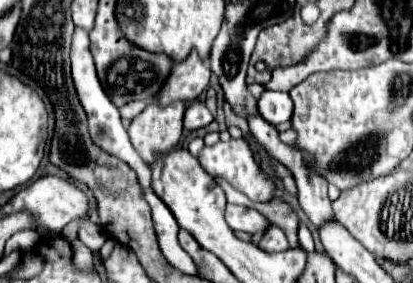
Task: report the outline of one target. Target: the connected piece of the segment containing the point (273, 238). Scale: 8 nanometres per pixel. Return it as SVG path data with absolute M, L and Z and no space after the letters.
M270 226L266 230L266 234L262 236L260 244L258 244L262 250L266 252L282 252L288 248L288 240L284 236L284 232L278 228L278 226Z

